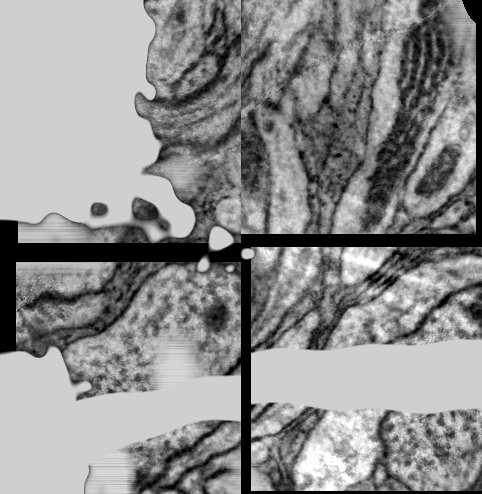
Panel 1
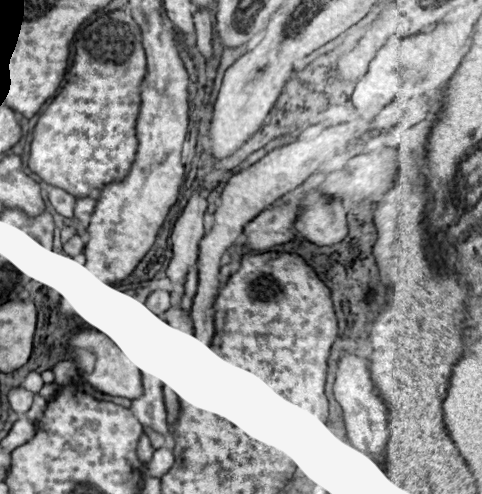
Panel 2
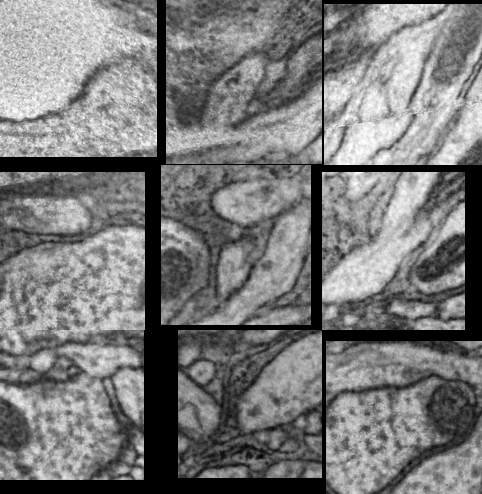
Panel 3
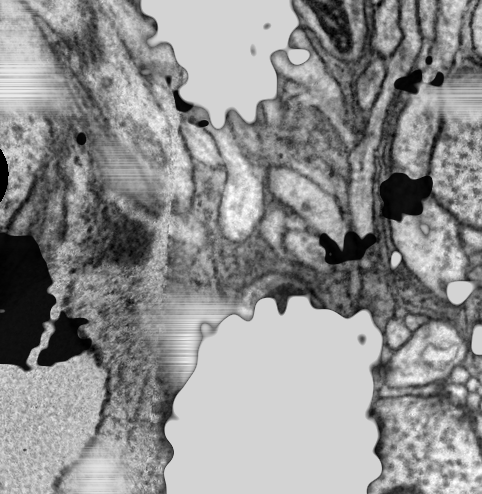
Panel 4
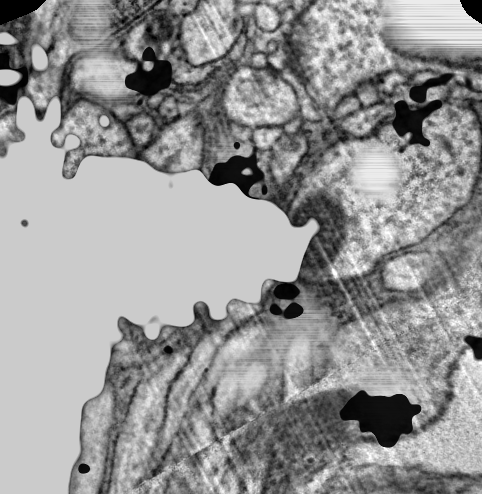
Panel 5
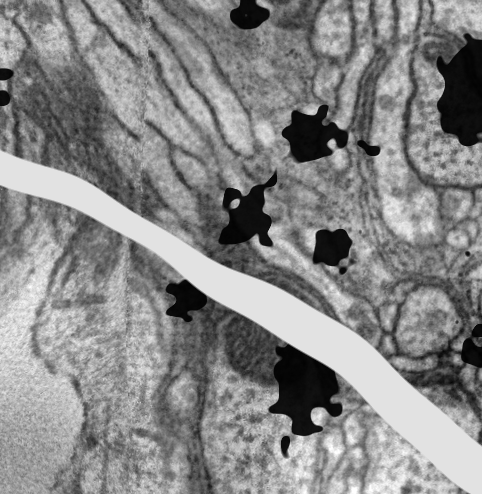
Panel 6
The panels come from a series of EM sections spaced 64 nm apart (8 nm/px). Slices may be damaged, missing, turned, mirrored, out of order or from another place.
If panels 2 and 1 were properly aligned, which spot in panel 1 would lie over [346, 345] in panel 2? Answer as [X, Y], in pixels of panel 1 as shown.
[122, 290]

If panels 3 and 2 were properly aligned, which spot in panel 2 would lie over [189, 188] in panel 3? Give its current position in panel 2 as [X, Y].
[345, 257]

